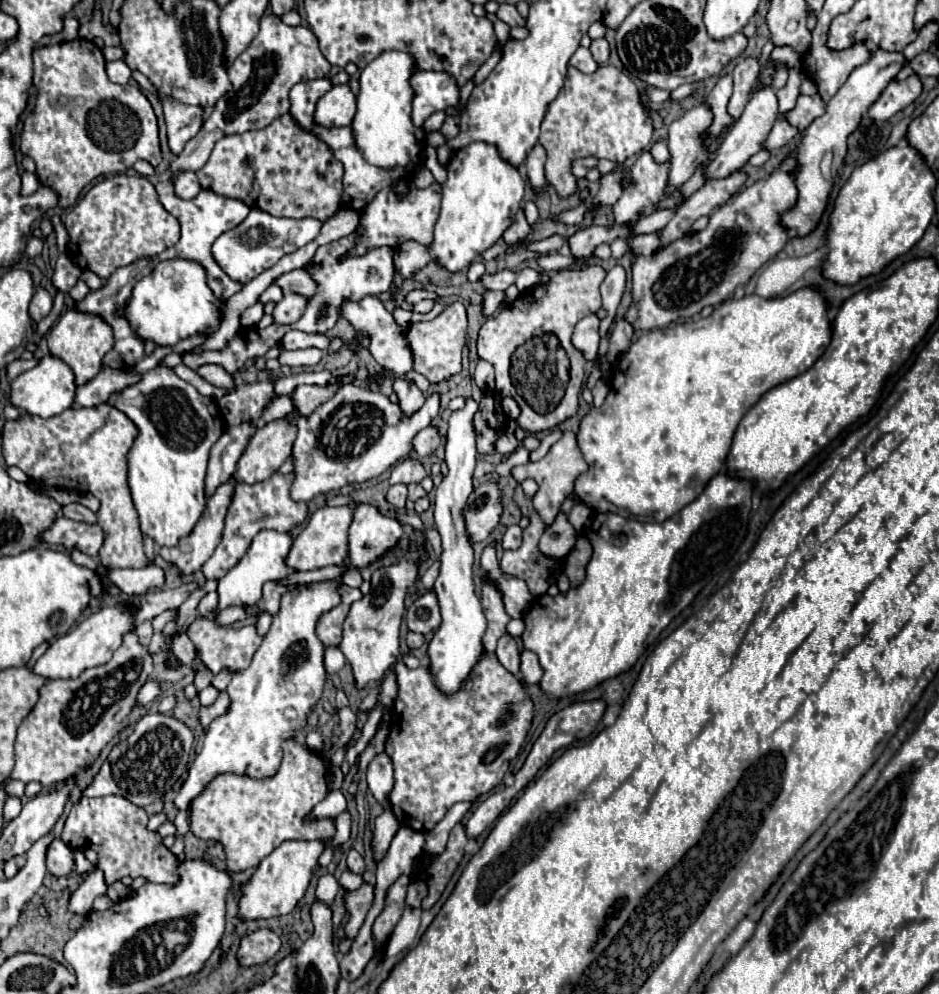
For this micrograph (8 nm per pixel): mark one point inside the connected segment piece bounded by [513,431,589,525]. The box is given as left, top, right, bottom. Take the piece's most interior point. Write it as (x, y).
(555, 474)

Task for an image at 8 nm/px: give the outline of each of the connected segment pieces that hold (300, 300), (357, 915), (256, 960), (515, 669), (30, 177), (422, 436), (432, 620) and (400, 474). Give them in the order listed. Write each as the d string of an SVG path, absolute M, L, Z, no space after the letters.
M285 293L285 297L277 303L277 307L273 311L275 323L281 323L281 325L295 323L295 321L299 321L303 317L305 309L307 309L307 299L303 295Z
M363 883L361 889L357 891L347 891L345 895L345 903L347 903L347 911L349 911L349 921L345 923L345 931L347 931L347 939L341 941L341 953L347 953L351 947L353 937L357 935L357 931L361 929L365 915L373 903L373 887L369 883Z
M261 929L261 931L255 931L255 933L241 939L241 947L237 951L237 957L239 957L241 965L249 967L249 965L265 963L279 949L281 949L281 939L273 931Z
M503 635L499 639L497 657L513 675L519 675L519 647L511 635Z
M23 173L21 175L21 195L33 195L39 189L39 179L33 173Z
M429 425L425 427L423 431L419 431L415 437L413 437L413 451L415 455L419 457L427 457L431 453L435 453L435 449L441 445L441 435L439 435L439 429L435 425Z
M433 591L421 595L409 609L407 609L407 627L413 633L431 633L441 625L439 605Z
M405 459L393 467L389 483L391 485L395 485L395 483L407 483L409 485L409 483L421 483L425 477L427 477L427 471L417 459Z

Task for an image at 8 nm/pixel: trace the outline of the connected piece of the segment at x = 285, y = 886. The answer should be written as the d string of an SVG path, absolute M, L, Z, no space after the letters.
M285 841L283 845L279 845L257 865L255 873L241 887L237 917L245 921L257 921L289 915L305 897L311 877L319 869L319 855L323 853L323 849L323 841Z

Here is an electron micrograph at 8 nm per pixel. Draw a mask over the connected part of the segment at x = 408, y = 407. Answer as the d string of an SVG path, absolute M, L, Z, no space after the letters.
M395 379L393 381L393 389L399 397L399 407L403 411L405 417L411 417L413 413L417 413L423 403L425 403L425 395L409 381L401 381L401 379Z

